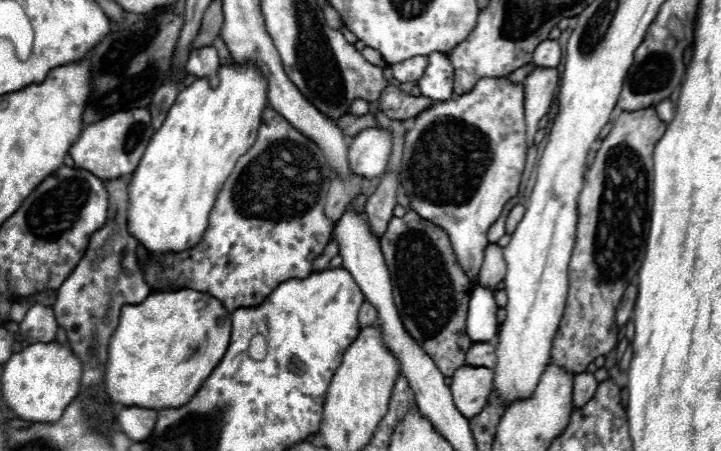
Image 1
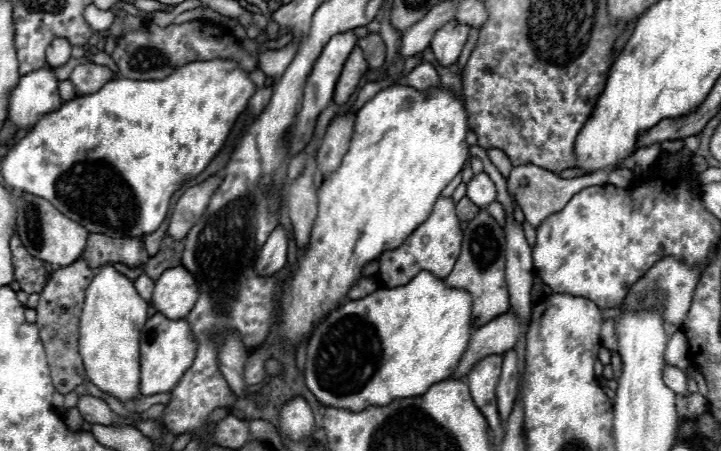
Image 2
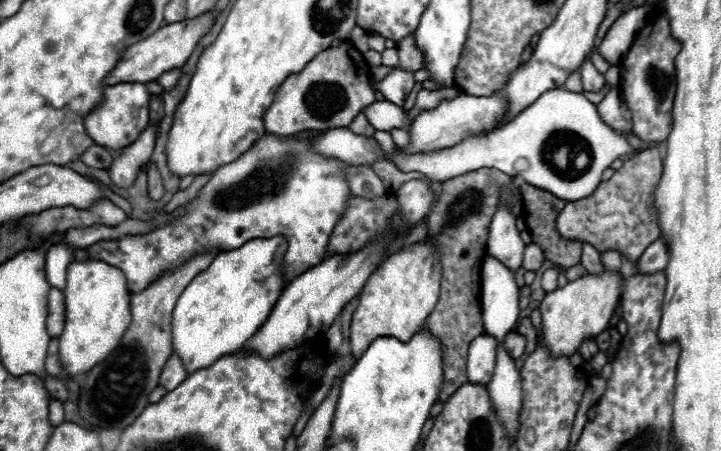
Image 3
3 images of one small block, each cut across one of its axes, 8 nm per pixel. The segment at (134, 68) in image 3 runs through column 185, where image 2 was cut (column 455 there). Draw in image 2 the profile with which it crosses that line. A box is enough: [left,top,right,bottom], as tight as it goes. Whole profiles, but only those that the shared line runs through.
[430,20,470,66]

